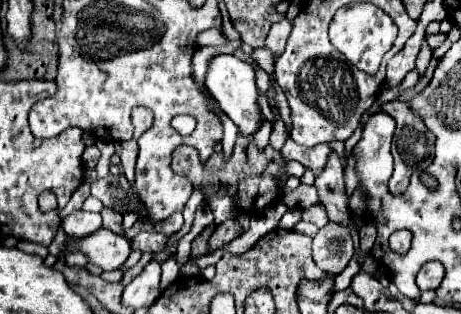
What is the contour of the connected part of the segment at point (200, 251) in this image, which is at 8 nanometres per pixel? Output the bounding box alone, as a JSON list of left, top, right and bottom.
[191,226,215,258]

